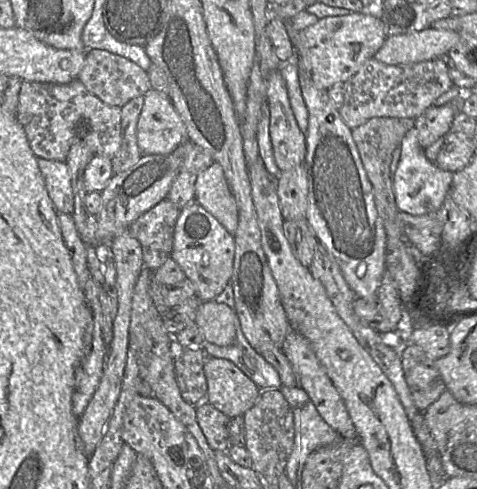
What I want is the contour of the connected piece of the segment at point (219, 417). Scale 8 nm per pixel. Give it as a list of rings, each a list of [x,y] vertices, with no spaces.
[[[202,402],[197,408],[197,420],[208,444],[215,451],[228,451],[231,418],[213,405]]]

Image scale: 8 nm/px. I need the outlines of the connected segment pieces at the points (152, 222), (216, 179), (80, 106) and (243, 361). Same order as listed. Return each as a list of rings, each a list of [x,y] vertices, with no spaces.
[[[165,198],[128,228],[129,234],[141,245],[144,267],[151,272],[171,259],[179,213],[180,209]]]
[[[214,162],[197,177],[194,202],[234,235],[238,226],[238,208],[219,163]]]
[[[79,79],[67,84],[22,81],[16,117],[23,126],[29,145],[37,158],[65,162],[72,145],[86,144],[93,154],[112,160],[121,143],[121,107],[110,106],[91,94]]]
[[[238,318],[236,320],[236,339],[232,345],[217,346],[205,341],[203,349],[212,357],[231,361],[262,391],[270,388],[279,389],[282,386],[279,373],[251,346]]]

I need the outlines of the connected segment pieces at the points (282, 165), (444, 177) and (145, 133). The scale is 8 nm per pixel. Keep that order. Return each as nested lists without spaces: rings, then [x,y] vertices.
[[[280,70],[271,72],[267,78],[266,103],[275,162],[281,172],[288,171],[304,163],[307,146],[306,135],[295,119]]]
[[[409,130],[400,144],[401,155],[393,176],[396,203],[400,212],[421,216],[436,212],[444,204],[453,180],[453,172],[443,170],[429,161],[419,145],[417,130]]]
[[[154,89],[144,94],[137,122],[141,155],[167,155],[186,140],[186,127],[169,96]]]

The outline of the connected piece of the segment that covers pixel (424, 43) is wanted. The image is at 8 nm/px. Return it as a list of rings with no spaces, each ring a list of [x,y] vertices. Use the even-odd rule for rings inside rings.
[[[426,29],[387,37],[374,58],[388,65],[412,64],[446,55],[458,42],[455,30]]]

